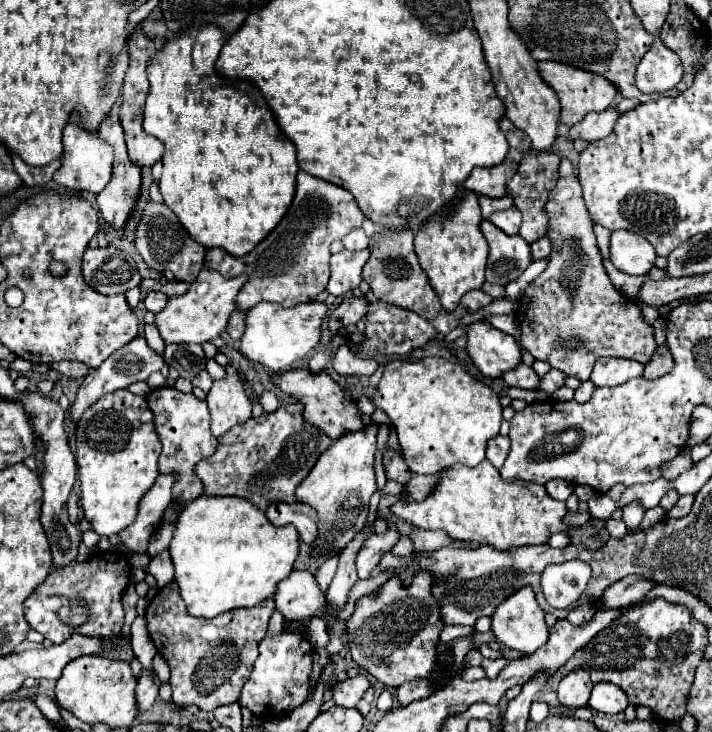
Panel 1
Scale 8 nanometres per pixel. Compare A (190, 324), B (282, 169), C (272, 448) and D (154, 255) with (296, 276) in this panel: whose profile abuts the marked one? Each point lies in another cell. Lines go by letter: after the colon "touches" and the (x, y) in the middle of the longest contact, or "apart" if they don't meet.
A: touches (229, 278)
B: touches (268, 235)
C: apart
D: touches (204, 257)

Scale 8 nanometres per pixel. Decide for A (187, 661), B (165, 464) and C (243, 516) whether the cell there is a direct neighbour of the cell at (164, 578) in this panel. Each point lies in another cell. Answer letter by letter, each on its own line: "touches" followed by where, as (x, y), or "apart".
A: touches (166, 585)
B: apart
C: touches (172, 563)

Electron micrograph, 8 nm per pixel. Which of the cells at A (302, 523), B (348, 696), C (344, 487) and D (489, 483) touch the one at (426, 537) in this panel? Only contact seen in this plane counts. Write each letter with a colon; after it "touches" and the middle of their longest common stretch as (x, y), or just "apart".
A: apart
B: apart
C: apart
D: touches (436, 529)

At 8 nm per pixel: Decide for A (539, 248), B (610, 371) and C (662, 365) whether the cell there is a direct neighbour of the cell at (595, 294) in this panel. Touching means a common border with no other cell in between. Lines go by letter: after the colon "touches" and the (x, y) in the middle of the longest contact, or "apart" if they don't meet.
A: touches (551, 244)
B: touches (614, 357)
C: touches (651, 356)

